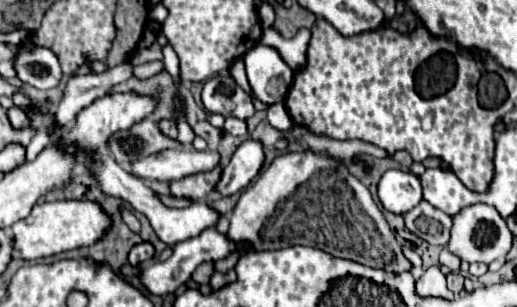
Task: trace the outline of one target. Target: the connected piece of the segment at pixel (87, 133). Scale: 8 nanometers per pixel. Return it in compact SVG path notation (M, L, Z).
M134 92L128 94L108 94L98 100L94 100L88 108L84 108L76 116L74 128L66 130L66 142L78 142L80 146L90 146L90 150L104 150L110 134L118 130L130 128L134 122L140 122L142 118L150 116L150 112L156 108L156 102L148 96L138 96Z

